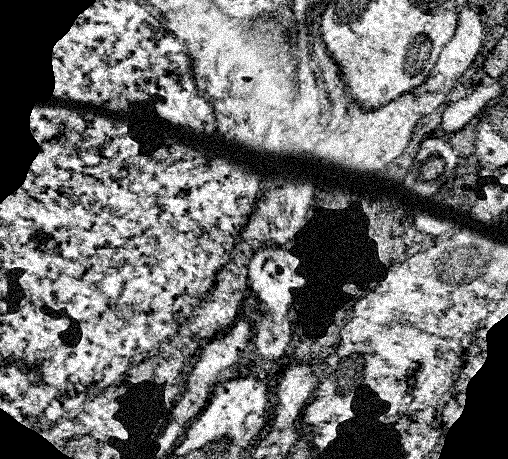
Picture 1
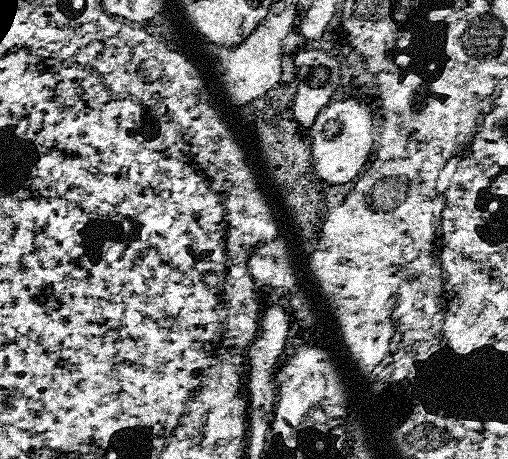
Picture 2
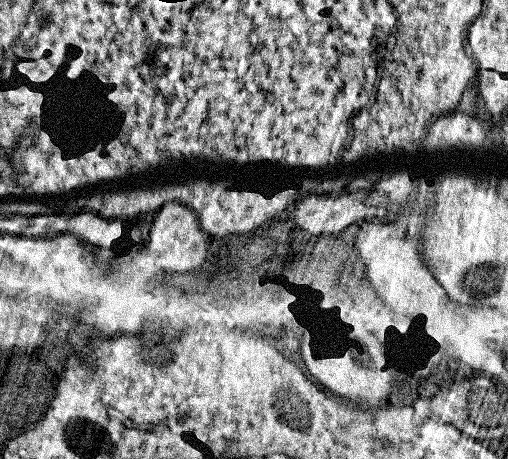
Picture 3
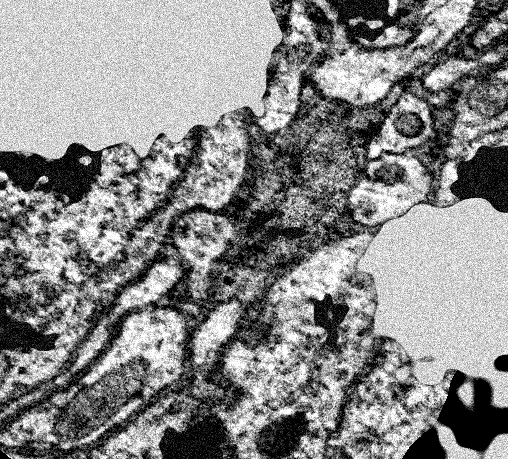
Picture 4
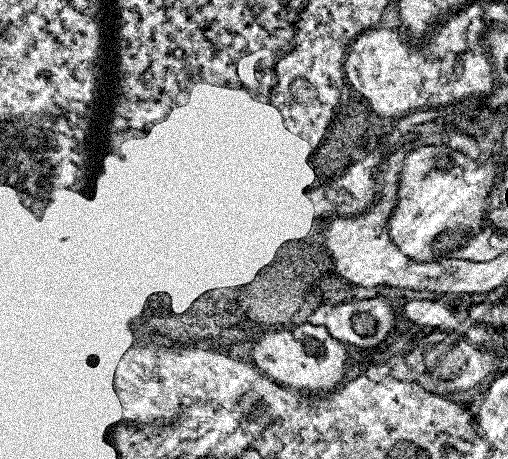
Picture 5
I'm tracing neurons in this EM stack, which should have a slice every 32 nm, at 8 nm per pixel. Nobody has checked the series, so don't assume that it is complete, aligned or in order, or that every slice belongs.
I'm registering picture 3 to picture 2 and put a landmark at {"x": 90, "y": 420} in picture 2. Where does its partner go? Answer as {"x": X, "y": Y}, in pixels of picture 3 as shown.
{"x": 28, "y": 101}

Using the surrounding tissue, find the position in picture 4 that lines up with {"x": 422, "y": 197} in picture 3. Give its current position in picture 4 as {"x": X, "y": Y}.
{"x": 325, "y": 20}

